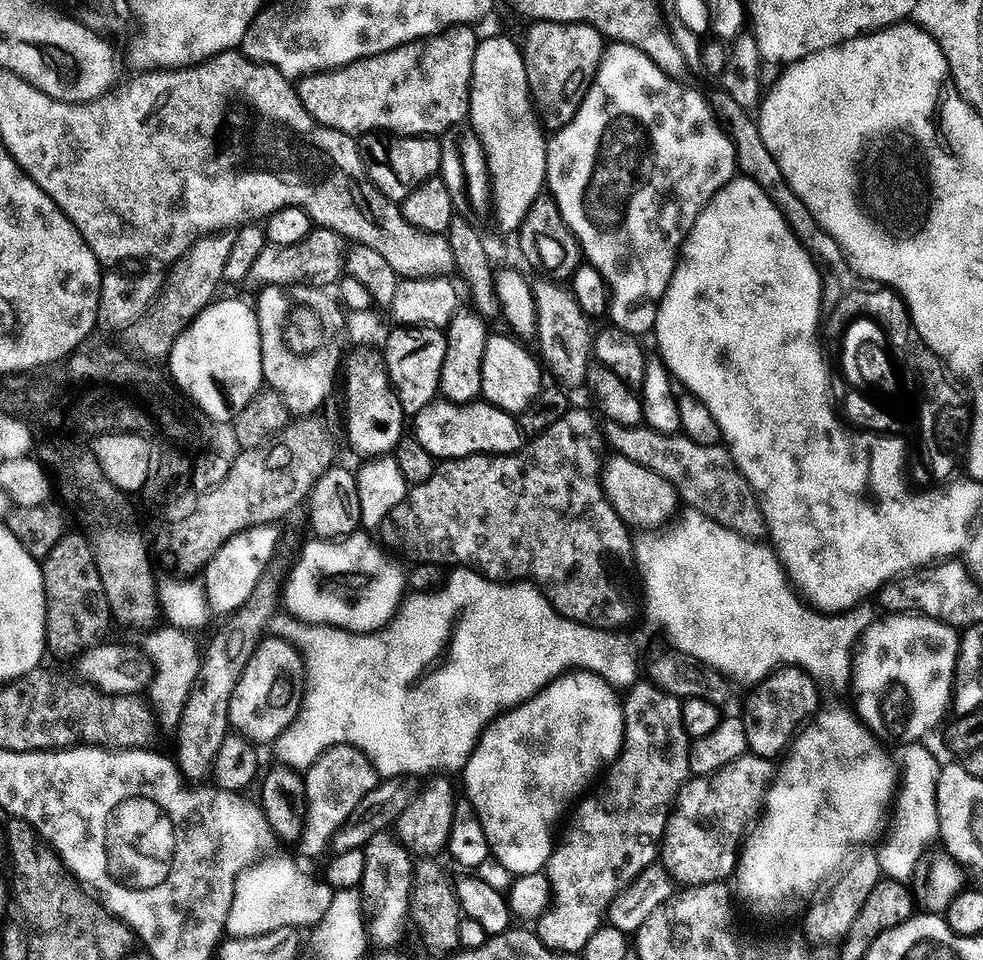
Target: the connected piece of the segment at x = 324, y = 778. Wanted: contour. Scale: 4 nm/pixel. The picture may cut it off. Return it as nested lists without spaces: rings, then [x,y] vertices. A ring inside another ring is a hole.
[[[339,744],[332,748],[316,765],[306,772],[308,786],[308,830],[306,845],[312,856],[320,856],[331,845],[337,830],[358,810],[364,798],[369,796],[377,786],[376,768],[362,750],[351,748],[349,744]]]

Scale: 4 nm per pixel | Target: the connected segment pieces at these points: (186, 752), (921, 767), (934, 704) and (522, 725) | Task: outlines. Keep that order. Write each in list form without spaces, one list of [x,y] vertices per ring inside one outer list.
[[[269,574],[263,576],[254,590],[254,594],[242,605],[239,612],[231,617],[232,620],[212,640],[212,649],[207,649],[204,669],[200,673],[200,682],[196,685],[192,697],[182,718],[180,727],[175,733],[176,752],[174,759],[180,766],[180,772],[185,781],[211,781],[212,771],[216,766],[218,752],[222,750],[222,742],[230,734],[230,706],[234,690],[254,654],[260,649],[266,636],[269,620],[278,612],[278,601],[282,596],[282,580]]]
[[[912,744],[909,748],[904,749],[901,756],[898,756],[898,760],[901,764],[902,783],[894,802],[894,813],[888,828],[890,836],[884,844],[888,850],[884,852],[882,858],[882,873],[887,879],[909,883],[930,846],[939,841],[940,819],[937,808],[937,784],[940,781],[942,762],[939,762],[926,747],[918,744]]]
[[[909,614],[889,615],[888,620],[873,623],[866,643],[871,648],[887,648],[896,652],[896,661],[888,667],[888,673],[910,680],[912,695],[925,712],[949,710],[952,700],[952,684],[958,680],[958,657],[962,651],[962,636],[949,624],[931,620],[928,616]]]
[[[573,670],[560,677],[559,680],[553,680],[543,692],[539,692],[533,700],[505,711],[492,721],[492,725],[487,728],[483,736],[480,738],[479,744],[473,750],[468,758],[468,763],[463,765],[464,784],[468,787],[466,799],[474,806],[474,810],[478,814],[478,818],[482,822],[482,826],[486,830],[486,838],[492,845],[492,856],[512,873],[513,877],[524,875],[540,874],[548,867],[548,860],[552,857],[552,849],[558,843],[558,828],[556,832],[556,823],[560,819],[563,821],[569,815],[570,809],[593,787],[592,779],[596,775],[603,773],[609,766],[615,764],[616,759],[620,756],[621,750],[624,748],[624,705],[621,697],[616,697],[617,689],[608,681],[603,680],[601,676],[595,676],[592,672],[582,672]]]

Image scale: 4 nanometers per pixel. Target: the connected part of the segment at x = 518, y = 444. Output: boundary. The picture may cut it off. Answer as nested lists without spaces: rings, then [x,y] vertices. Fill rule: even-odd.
[[[437,402],[420,412],[419,423],[424,423],[422,439],[428,445],[430,454],[437,461],[461,460],[467,456],[511,456],[508,448],[517,452],[524,451],[526,447],[526,433],[522,428],[516,432],[520,425],[519,419],[513,413],[504,412],[487,402],[473,402],[465,406]]]

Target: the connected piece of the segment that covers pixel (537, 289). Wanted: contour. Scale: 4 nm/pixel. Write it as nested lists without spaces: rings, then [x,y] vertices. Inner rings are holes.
[[[548,278],[539,279],[536,282],[533,281],[532,289],[537,314],[537,333],[542,340],[540,344],[541,361],[545,369],[547,371],[549,369],[557,379],[555,381],[567,390],[569,407],[590,410],[594,401],[591,389],[586,385],[588,382],[588,362],[590,360],[591,363],[594,354],[594,331],[592,332],[590,326],[591,321],[578,306],[567,287]]]

